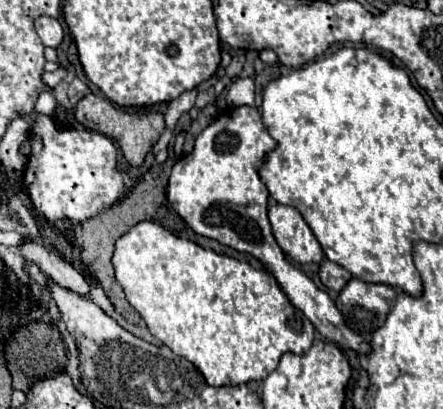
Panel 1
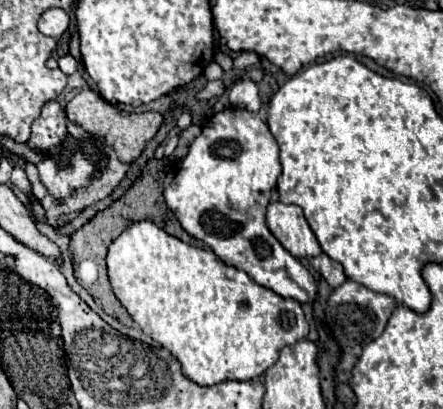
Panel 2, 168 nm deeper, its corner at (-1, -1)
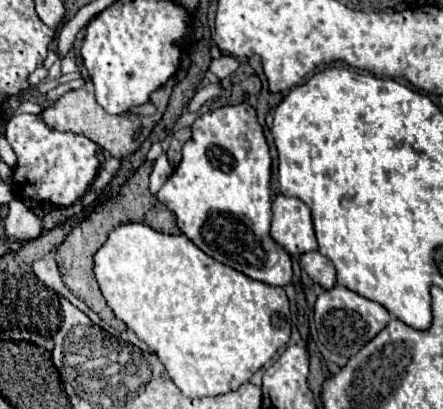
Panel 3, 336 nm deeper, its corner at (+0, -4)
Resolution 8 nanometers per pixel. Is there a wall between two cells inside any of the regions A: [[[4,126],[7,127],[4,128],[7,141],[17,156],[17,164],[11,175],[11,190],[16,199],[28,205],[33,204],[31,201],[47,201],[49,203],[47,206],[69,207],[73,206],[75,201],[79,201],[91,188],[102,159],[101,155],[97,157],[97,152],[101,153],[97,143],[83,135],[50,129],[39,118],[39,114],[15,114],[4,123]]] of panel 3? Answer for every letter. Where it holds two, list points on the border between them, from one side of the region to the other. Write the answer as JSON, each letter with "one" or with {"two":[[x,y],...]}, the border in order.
{"A":"one"}

